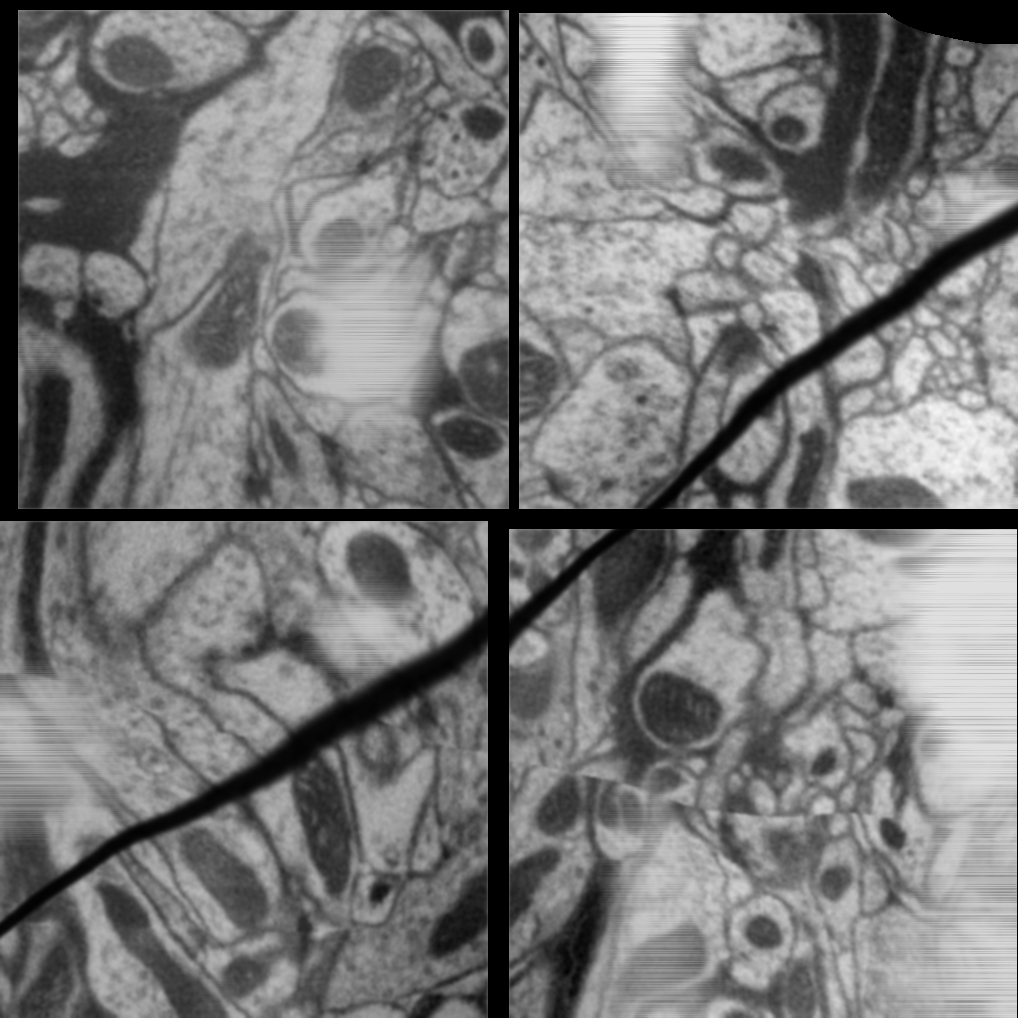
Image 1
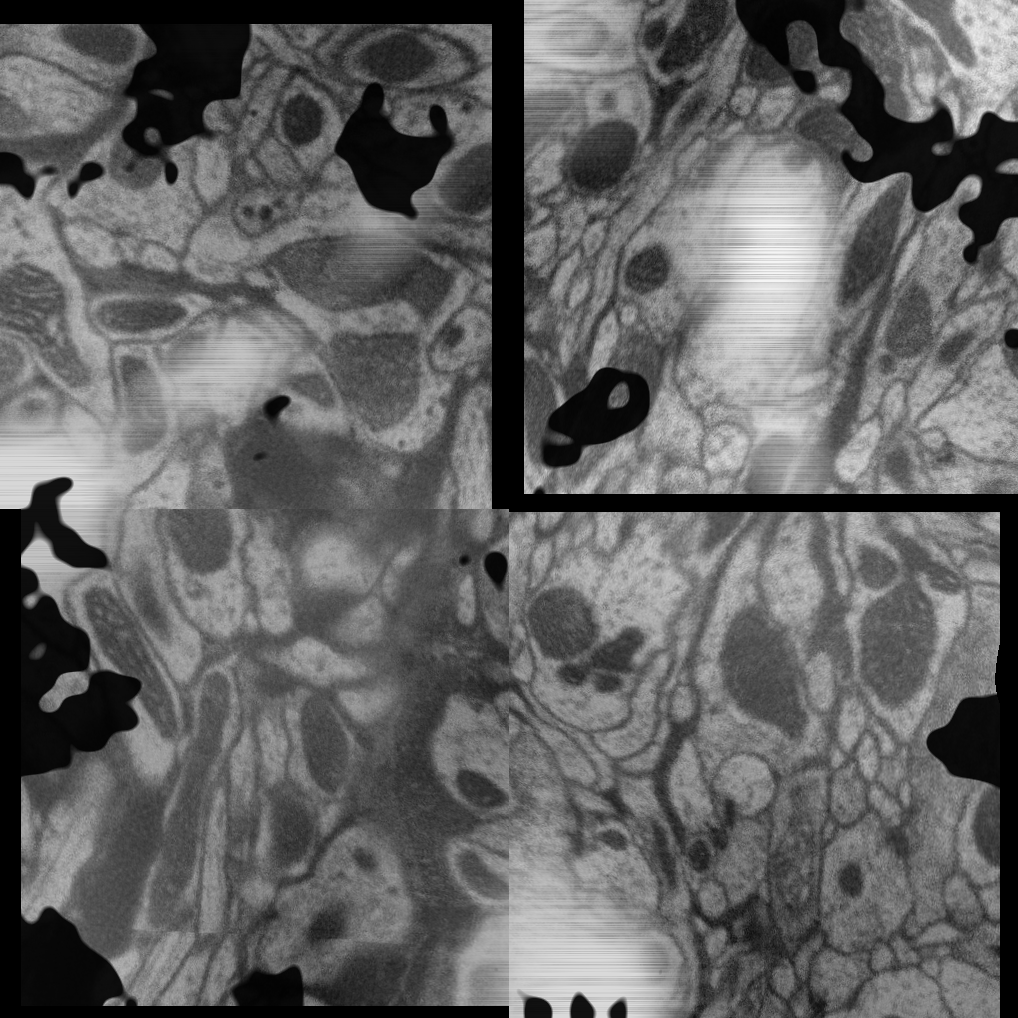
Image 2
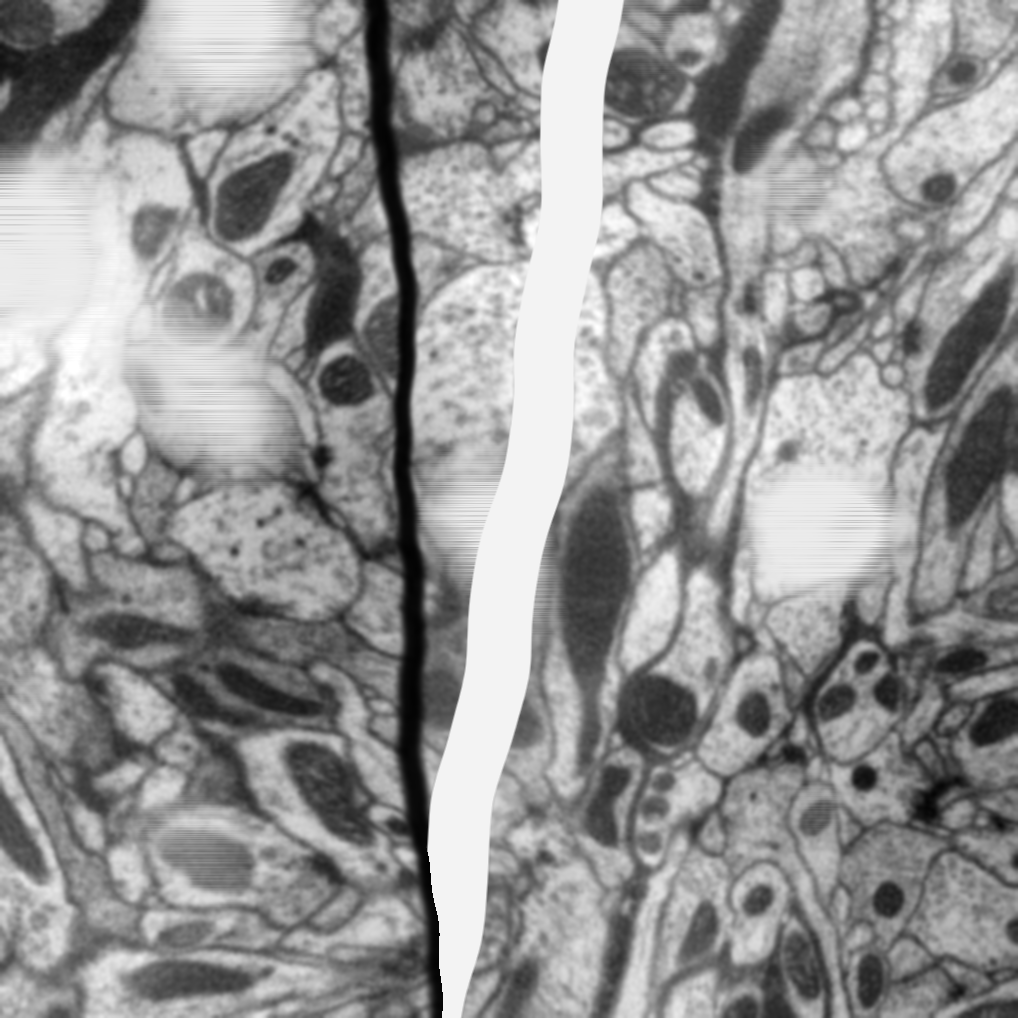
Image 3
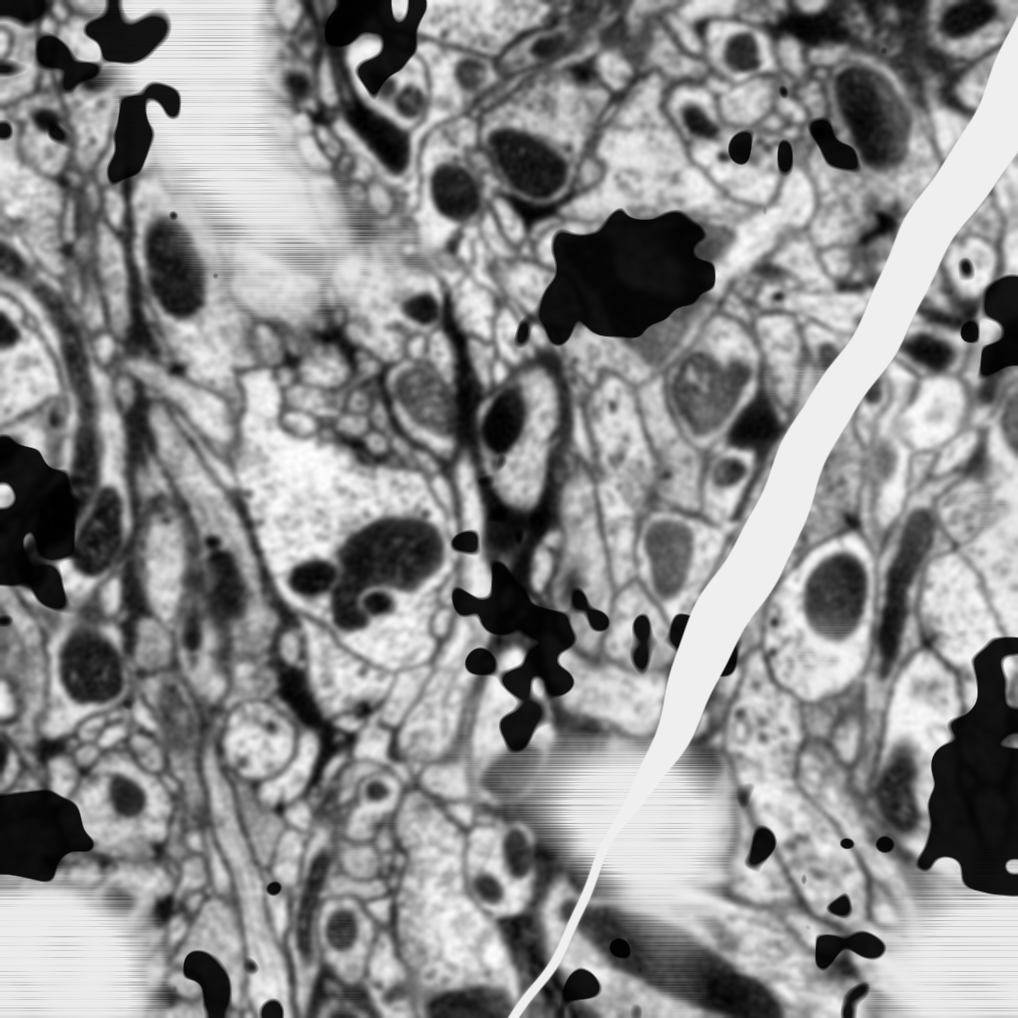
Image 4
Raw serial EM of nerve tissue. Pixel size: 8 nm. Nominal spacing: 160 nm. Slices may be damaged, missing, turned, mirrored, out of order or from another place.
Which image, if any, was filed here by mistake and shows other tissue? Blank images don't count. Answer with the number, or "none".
none

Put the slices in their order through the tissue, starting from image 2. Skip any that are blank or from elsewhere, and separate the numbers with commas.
2, 4, 1, 3

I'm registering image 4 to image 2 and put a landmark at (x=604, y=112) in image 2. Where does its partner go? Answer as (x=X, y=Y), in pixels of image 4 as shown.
(x=457, y=152)

